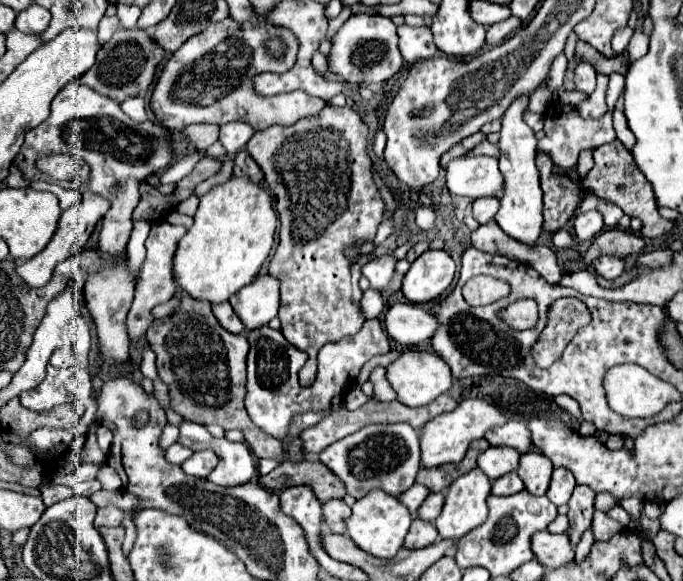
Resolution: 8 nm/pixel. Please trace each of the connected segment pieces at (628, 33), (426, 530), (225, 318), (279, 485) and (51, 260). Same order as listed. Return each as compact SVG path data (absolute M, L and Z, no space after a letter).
M624 27L624 29L616 31L616 35L614 35L614 39L612 39L612 51L614 51L614 53L622 53L622 51L626 49L630 37L632 37L632 29L630 29L630 27Z
M414 519L412 527L406 535L404 547L406 549L422 549L422 547L436 543L436 539L438 539L438 531L432 523L424 523L422 519Z
M226 301L226 303L218 303L218 305L212 305L212 313L216 315L216 319L220 321L220 325L224 329L228 329L230 333L244 333L244 325L242 321L238 319L238 315L234 313L232 305Z
M308 459L304 463L284 461L272 473L258 477L258 483L272 491L284 491L292 485L308 485L322 503L328 497L342 499L346 495L344 483L332 471L328 471L318 459Z
M82 193L80 203L76 203L74 207L66 209L66 211L60 215L58 229L56 229L54 237L50 239L50 243L48 243L38 255L34 255L32 259L28 259L28 261L16 265L16 273L24 279L24 283L28 283L30 287L44 287L44 285L50 281L52 271L54 271L54 267L56 267L60 261L66 261L68 257L80 253L80 251L84 249L84 245L86 245L90 233L94 231L96 223L104 217L104 211L108 211L108 207L110 207L110 203L108 203L104 197L94 195L94 193Z

